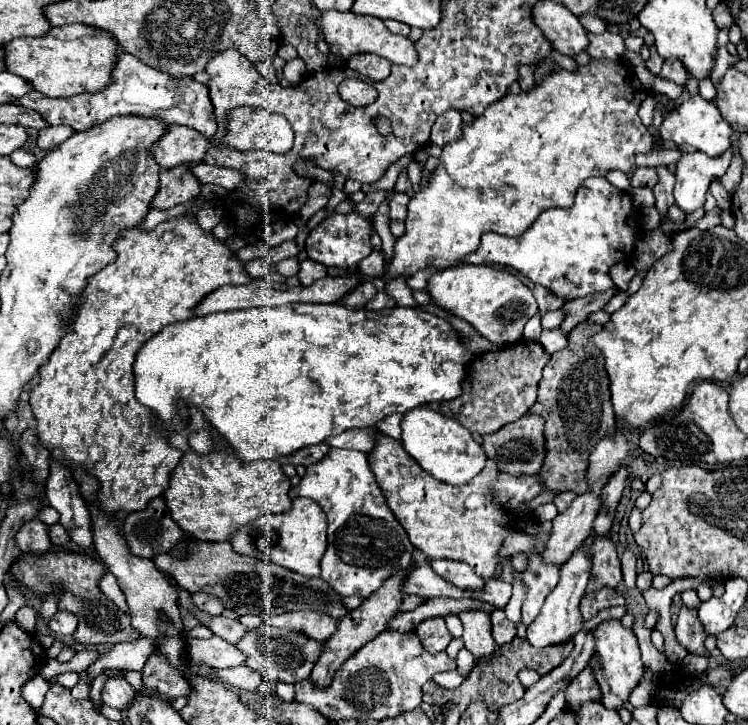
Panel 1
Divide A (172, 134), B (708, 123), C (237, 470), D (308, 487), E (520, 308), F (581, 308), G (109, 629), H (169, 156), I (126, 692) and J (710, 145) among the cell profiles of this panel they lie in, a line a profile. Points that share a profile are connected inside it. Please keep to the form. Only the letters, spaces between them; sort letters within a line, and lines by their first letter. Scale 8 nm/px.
A H
B J
C
D
E
F
G
I

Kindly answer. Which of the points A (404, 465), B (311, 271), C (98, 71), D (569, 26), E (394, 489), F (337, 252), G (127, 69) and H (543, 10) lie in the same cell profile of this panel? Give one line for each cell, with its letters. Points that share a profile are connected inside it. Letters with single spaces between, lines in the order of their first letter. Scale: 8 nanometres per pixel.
A E
B
C
D H
F
G

